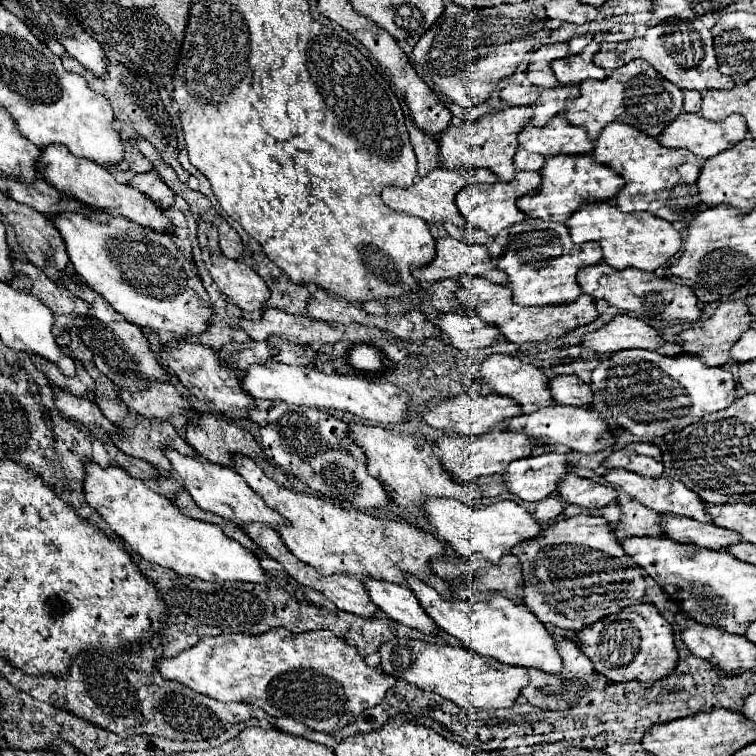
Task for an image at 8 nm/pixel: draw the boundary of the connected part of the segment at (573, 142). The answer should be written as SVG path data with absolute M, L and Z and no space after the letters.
M562 114L550 118L550 122L542 128L524 126L518 132L518 144L520 148L542 156L586 154L592 150L592 142L588 140L586 130L582 126L566 122Z

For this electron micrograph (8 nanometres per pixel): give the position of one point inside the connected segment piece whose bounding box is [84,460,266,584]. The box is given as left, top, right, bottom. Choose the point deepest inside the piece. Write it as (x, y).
(153, 526)

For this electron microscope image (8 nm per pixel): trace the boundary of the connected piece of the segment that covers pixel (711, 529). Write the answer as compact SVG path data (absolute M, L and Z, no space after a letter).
M662 514L660 528L668 538L676 542L696 544L710 550L720 550L720 548L740 542L740 536L732 530L720 528L710 522L702 524L702 522L694 522L692 518L678 518L674 514Z

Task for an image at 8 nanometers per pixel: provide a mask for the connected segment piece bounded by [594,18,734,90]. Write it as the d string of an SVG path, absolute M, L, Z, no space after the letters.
M676 20L676 22L660 22L646 30L646 36L632 38L628 42L604 42L600 50L594 54L594 64L606 70L614 70L634 58L642 58L652 64L666 80L676 84L682 90L710 90L710 88L732 88L734 80L730 76L720 74L712 34L698 20Z

